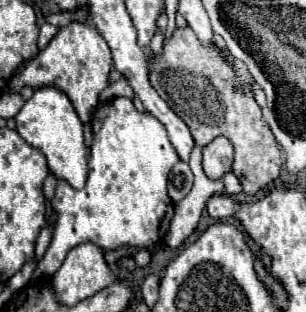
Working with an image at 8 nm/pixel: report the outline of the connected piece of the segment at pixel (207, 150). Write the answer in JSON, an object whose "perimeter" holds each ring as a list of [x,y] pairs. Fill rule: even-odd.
{"perimeter":[[[219,136],[211,144],[203,148],[203,170],[211,180],[223,178],[227,172],[231,172],[233,166],[233,144],[229,138]]]}

